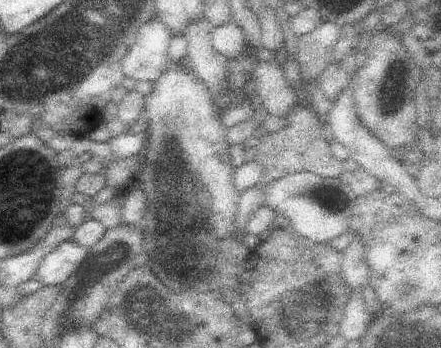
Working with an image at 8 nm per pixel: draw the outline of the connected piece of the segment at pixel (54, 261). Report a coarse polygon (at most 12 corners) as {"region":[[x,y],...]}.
{"region":[[64,241],[43,257],[41,287],[63,285],[89,249]]}

